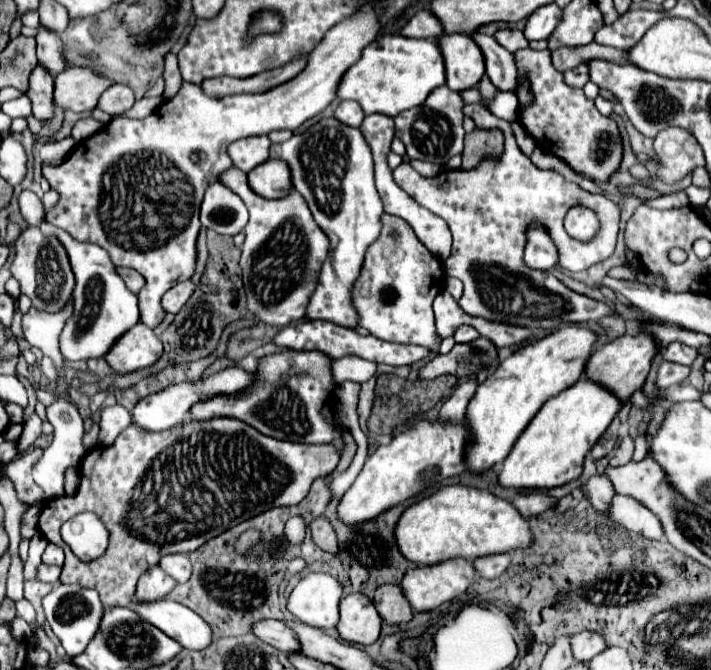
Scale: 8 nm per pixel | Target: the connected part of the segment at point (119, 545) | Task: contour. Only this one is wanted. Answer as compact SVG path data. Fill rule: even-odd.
M214 417L208 421L184 421L182 427L174 427L160 433L138 433L134 425L124 429L116 441L108 447L92 447L80 463L80 485L72 497L56 497L42 503L38 527L50 543L56 543L66 553L66 563L62 569L62 583L78 583L82 587L98 589L102 603L106 607L128 607L132 603L136 583L142 573L158 565L164 555L190 553L204 545L208 539L232 529L234 525L264 513L266 509L278 505L296 505L304 497L298 493L308 493L316 477L330 475L340 461L338 449L328 445L304 445L280 441L262 435L250 425L234 417ZM78 513L96 513L106 529L110 531L110 543L106 555L82 561L74 557L70 545L60 537L60 527Z

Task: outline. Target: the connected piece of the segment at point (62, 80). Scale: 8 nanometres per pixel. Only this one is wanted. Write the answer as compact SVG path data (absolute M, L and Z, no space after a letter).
M66 69L54 79L54 107L70 109L74 113L92 111L108 85L112 85L108 79L94 75L90 69Z

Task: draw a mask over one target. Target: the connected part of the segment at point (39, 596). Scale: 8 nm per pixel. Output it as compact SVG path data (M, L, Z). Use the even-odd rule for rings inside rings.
M26 581L24 583L24 597L34 605L36 609L36 623L32 627L38 627L46 621L44 609L42 609L42 599L52 591L54 587L50 583L42 583L42 581Z

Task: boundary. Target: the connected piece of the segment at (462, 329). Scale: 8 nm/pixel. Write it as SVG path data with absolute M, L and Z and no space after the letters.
M460 325L460 327L456 329L456 333L454 333L456 343L470 343L470 341L474 341L476 337L478 337L478 331L476 331L474 327L470 327L470 325Z

